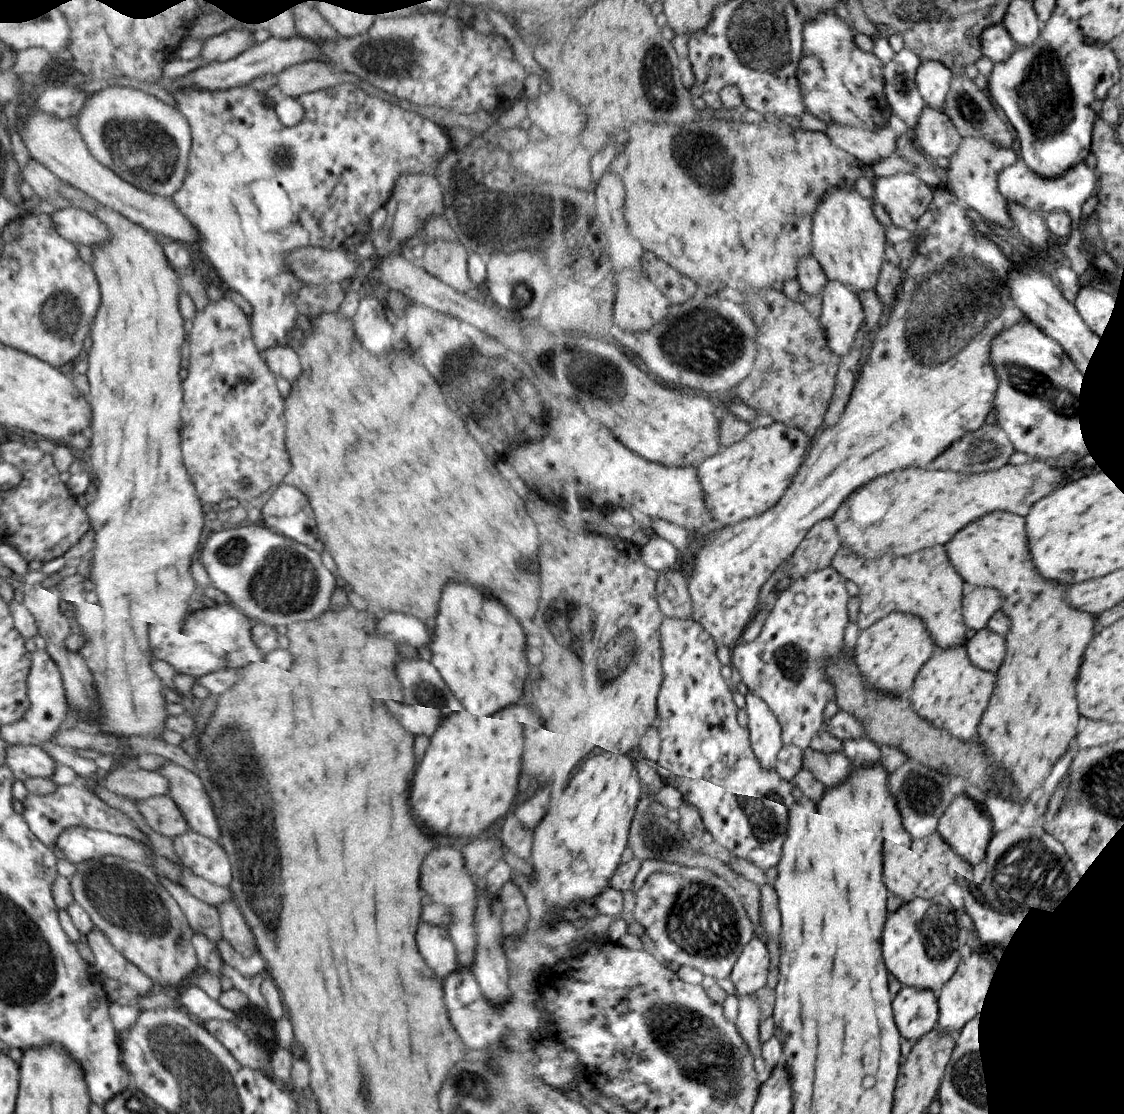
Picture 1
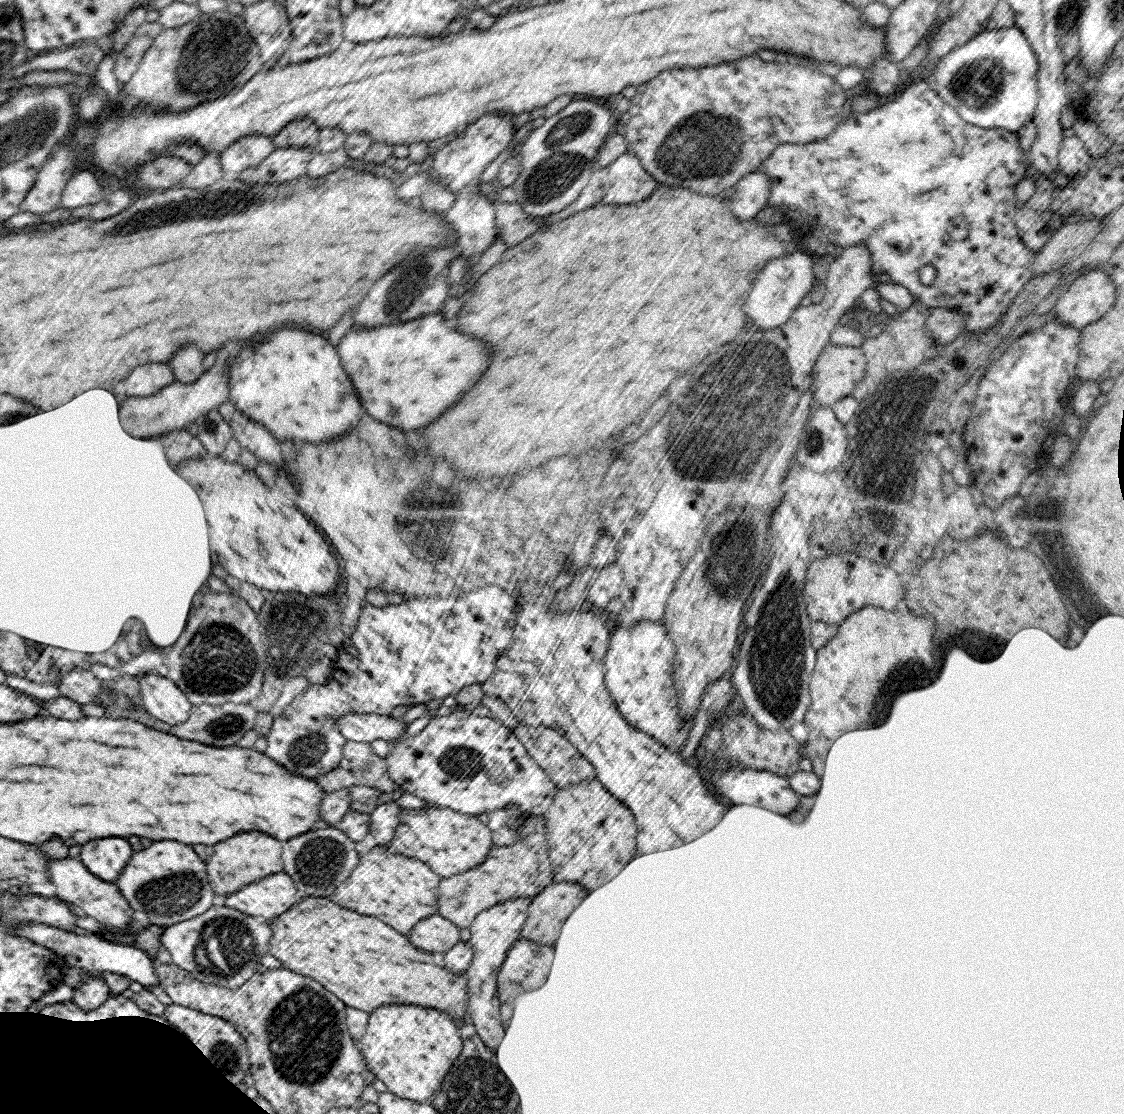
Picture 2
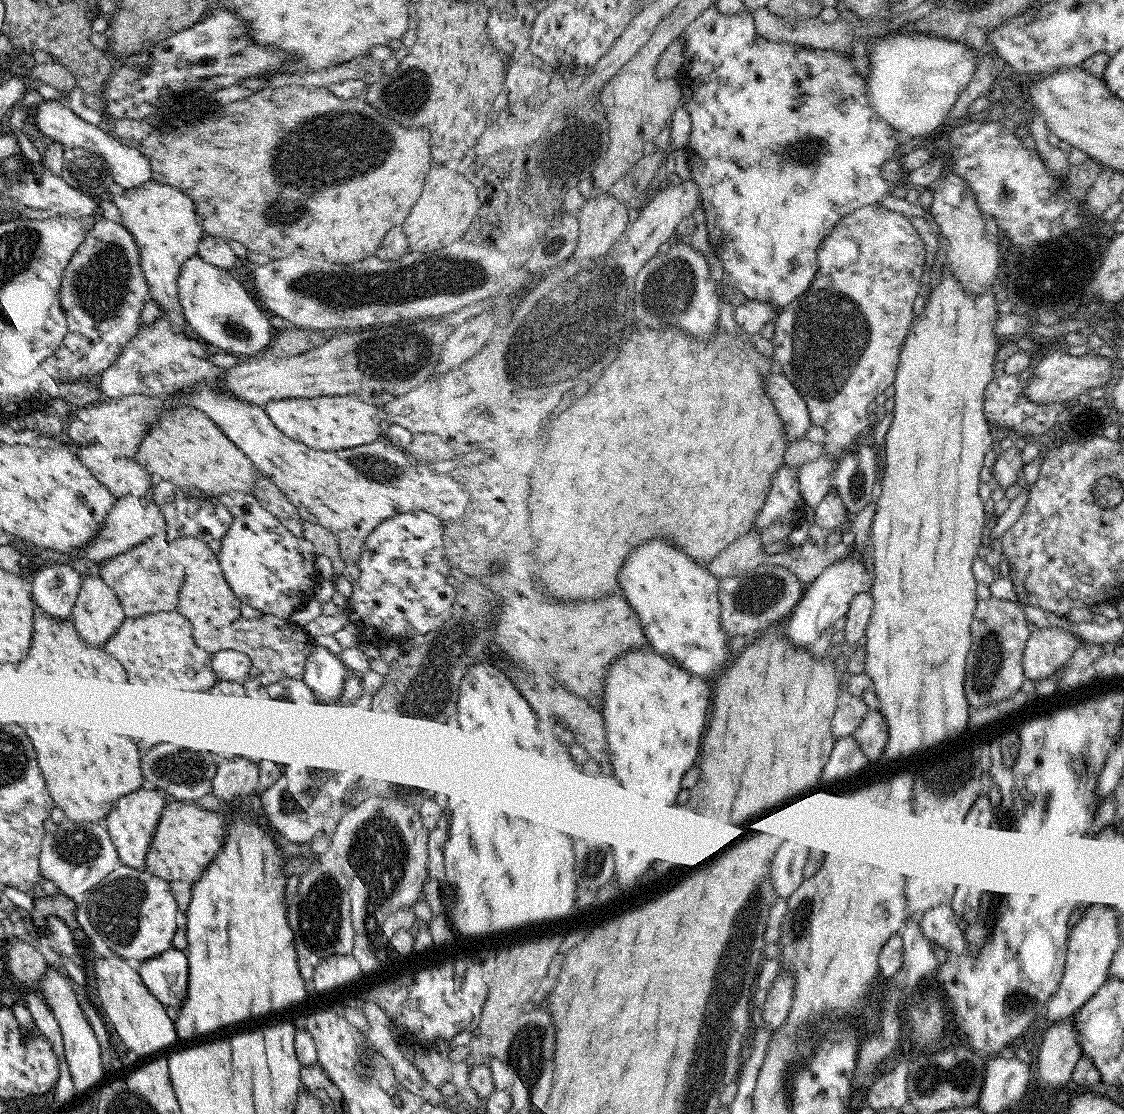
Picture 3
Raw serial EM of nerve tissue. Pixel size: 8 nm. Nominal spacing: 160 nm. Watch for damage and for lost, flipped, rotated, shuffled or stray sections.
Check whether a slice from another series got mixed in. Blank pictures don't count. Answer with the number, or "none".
none

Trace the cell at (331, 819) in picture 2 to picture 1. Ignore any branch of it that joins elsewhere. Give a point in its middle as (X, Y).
(832, 769)

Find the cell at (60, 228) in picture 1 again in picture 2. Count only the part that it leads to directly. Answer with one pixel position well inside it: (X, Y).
(909, 21)

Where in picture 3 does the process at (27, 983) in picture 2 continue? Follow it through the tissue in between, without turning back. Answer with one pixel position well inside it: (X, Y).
(0, 1063)

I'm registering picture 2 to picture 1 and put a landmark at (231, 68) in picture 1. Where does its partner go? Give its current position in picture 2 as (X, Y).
(1059, 179)

